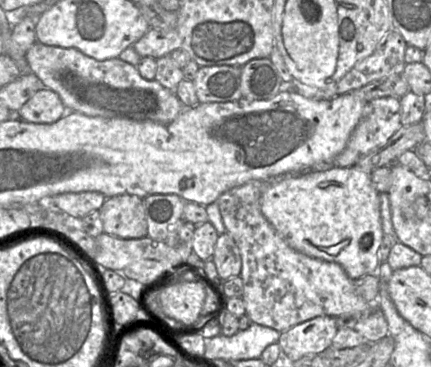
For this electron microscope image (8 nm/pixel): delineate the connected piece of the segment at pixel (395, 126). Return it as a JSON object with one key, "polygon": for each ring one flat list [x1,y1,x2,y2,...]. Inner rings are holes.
{"polygon":[[382,97,367,102,346,147,334,158,332,166,354,166,362,156,383,145,402,126,400,108,398,98]]}

